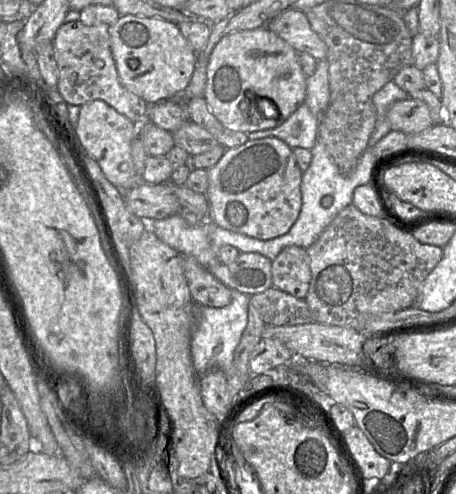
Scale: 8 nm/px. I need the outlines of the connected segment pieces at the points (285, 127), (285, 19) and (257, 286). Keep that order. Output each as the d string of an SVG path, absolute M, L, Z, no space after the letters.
M303 103L280 126L274 129L250 132L248 140L276 137L292 149L301 147L311 150L317 141L320 118L313 114L309 107Z
M289 8L270 20L266 27L289 43L298 53L326 59L327 46L312 29L303 11Z
M240 253L231 264L217 264L212 275L231 290L252 296L272 287L272 261L255 253Z

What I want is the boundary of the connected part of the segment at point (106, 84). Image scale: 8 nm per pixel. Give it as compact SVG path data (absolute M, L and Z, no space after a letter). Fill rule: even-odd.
M80 19L63 23L56 32L53 39L58 65L58 91L67 104L82 106L93 100L103 100L117 112L126 116L130 121L137 122L149 112L149 104L126 89L120 82L115 61L111 52L111 37L109 25L106 23L87 26Z

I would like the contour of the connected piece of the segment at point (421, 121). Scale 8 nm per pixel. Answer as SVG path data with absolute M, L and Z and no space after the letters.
M411 97L391 104L387 119L391 130L399 130L406 134L416 134L434 125L428 106Z

